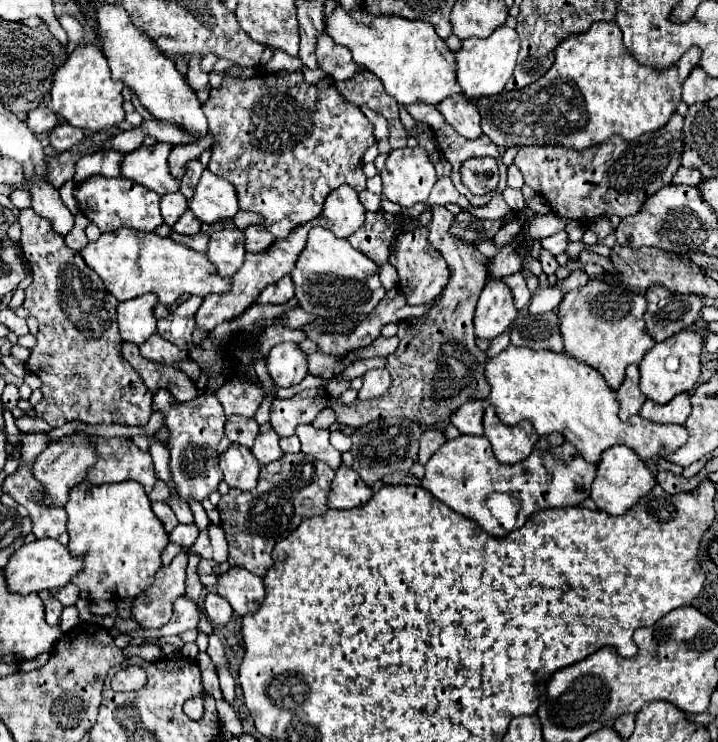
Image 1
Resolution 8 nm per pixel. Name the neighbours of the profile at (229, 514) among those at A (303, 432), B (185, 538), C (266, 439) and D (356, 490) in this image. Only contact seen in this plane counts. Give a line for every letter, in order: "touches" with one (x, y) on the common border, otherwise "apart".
A: touches (318, 460)
B: apart
C: touches (274, 460)
D: touches (329, 489)

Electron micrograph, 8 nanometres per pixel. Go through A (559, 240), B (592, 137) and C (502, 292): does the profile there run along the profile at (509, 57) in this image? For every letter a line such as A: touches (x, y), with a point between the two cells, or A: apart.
A: apart
B: touches (489, 96)
C: apart

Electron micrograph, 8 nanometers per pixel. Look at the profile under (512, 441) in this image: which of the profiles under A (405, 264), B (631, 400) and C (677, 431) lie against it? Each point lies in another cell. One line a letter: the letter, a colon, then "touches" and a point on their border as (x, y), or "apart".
A: apart
B: apart
C: touches (515, 423)

